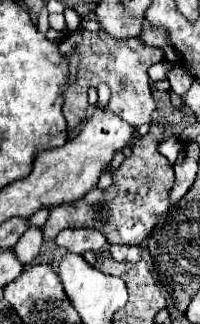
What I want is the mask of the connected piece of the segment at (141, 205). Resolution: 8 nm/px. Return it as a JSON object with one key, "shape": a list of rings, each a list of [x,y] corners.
{"shape":[[[153,125],[149,133],[133,143],[133,153],[125,157],[119,169],[113,173],[113,185],[109,189],[93,187],[83,199],[49,209],[49,219],[41,227],[43,241],[53,241],[63,229],[99,227],[107,243],[141,245],[153,231],[157,219],[169,209],[169,191],[175,183],[171,163],[157,151],[163,139],[163,127]]]}

